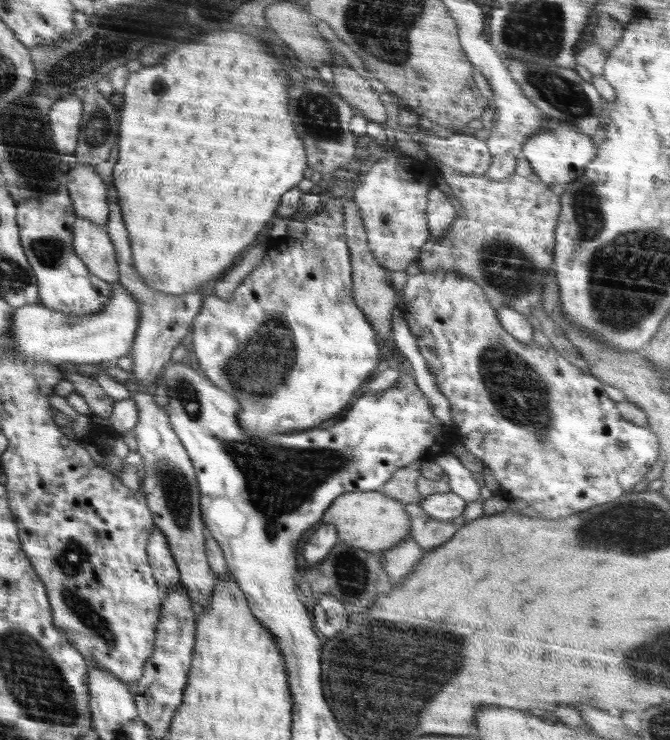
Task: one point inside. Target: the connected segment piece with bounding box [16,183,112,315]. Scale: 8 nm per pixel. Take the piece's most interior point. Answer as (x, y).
(65, 284)

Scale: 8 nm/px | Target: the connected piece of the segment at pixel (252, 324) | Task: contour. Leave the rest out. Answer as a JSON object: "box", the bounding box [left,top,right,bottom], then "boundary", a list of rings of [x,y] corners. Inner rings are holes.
{"box":[192,192,385,435],"boundary":[[[329,192],[323,200],[323,208],[318,210],[312,218],[308,218],[311,227],[309,236],[303,239],[293,237],[283,238],[275,242],[270,242],[265,257],[258,268],[254,268],[244,282],[240,284],[233,296],[226,302],[226,306],[220,304],[220,300],[208,300],[203,298],[202,310],[194,317],[192,330],[192,348],[198,358],[199,371],[214,386],[221,388],[224,392],[236,396],[240,402],[240,412],[238,412],[238,423],[246,433],[250,435],[274,435],[278,433],[291,433],[296,430],[313,429],[320,426],[322,420],[328,420],[342,412],[342,408],[348,406],[350,396],[360,388],[360,384],[375,372],[376,366],[380,362],[380,351],[385,349],[380,342],[377,342],[376,330],[368,323],[364,317],[364,311],[356,306],[353,296],[353,277],[350,262],[350,251],[345,236],[344,218],[344,196],[345,192]]]}

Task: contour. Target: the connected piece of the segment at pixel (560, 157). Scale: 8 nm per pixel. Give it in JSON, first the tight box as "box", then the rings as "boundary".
{"box":[521,116,597,185],"boundary":[[[548,116],[546,120],[548,120],[548,129],[530,135],[522,143],[521,156],[530,162],[532,170],[545,185],[557,183],[566,185],[584,173],[586,165],[596,155],[597,144],[592,141],[591,137],[566,122]]]}

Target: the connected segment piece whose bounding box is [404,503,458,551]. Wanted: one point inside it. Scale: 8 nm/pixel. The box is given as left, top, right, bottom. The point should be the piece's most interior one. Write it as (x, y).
(428, 532)

